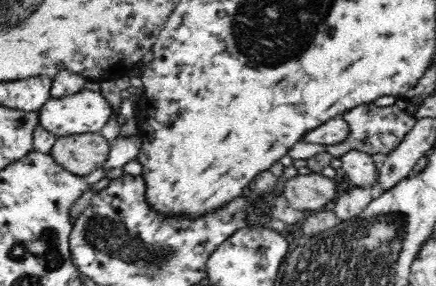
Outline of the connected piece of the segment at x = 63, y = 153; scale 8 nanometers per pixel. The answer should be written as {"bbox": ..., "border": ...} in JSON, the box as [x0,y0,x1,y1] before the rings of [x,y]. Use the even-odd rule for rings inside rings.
{"bbox":[51,133,110,175],"border":[[[100,133],[59,137],[51,149],[53,160],[70,173],[90,175],[107,162],[110,143]]]}

